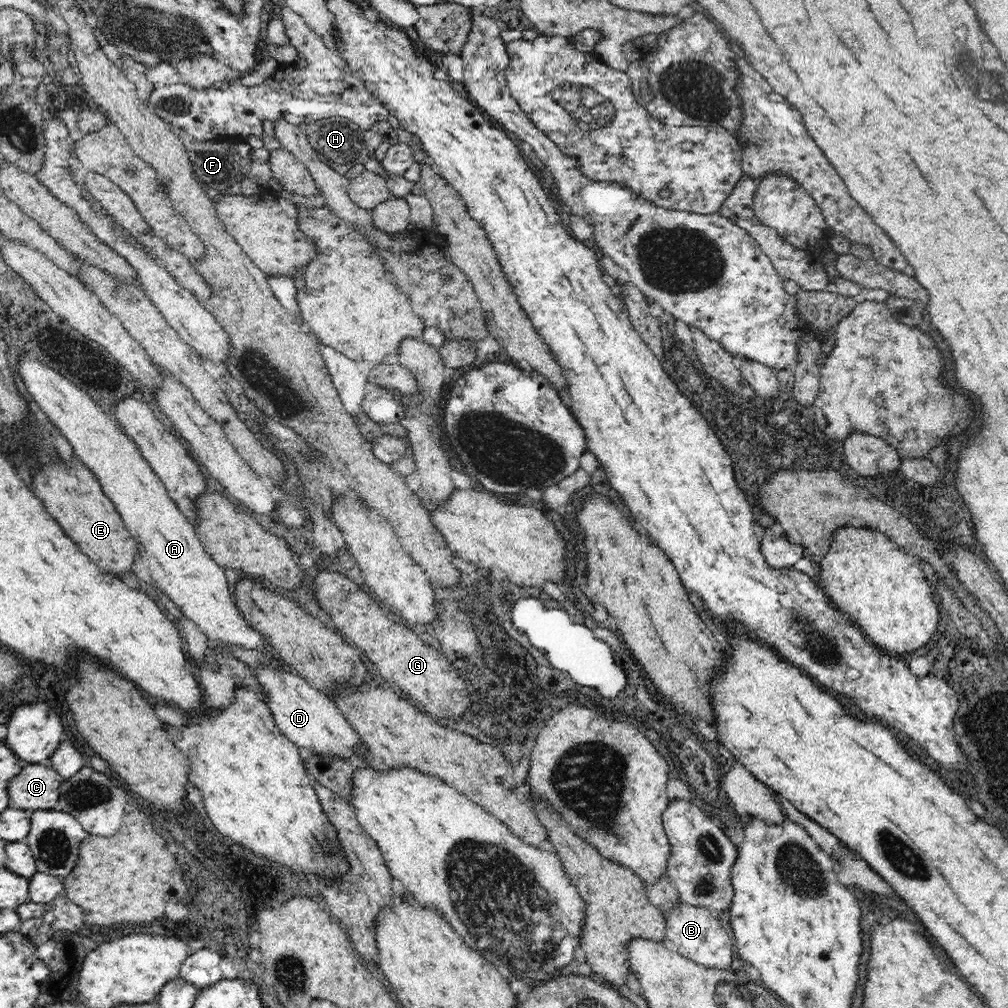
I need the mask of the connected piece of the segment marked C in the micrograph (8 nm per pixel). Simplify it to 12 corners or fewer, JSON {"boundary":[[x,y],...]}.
{"boundary":[[28,764],[8,784],[8,808],[54,809],[62,776]]}

